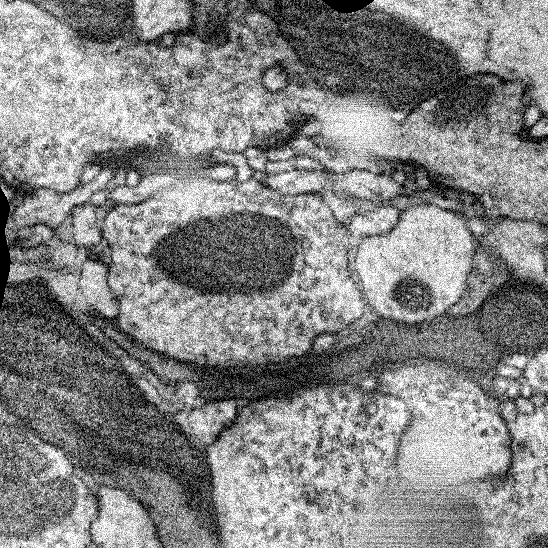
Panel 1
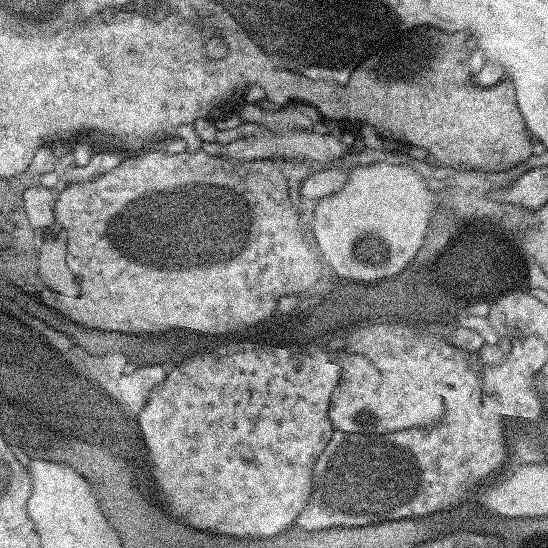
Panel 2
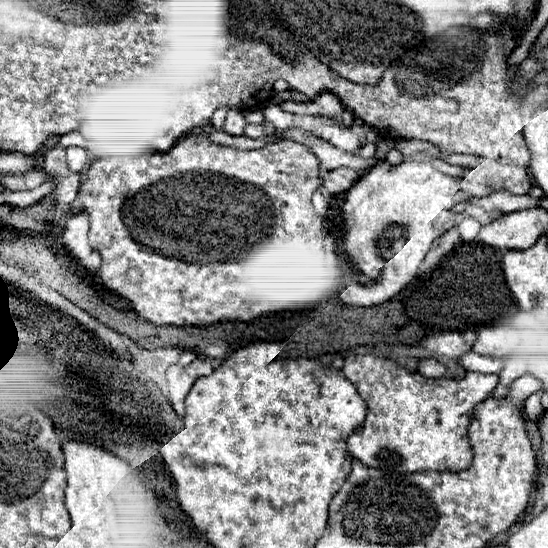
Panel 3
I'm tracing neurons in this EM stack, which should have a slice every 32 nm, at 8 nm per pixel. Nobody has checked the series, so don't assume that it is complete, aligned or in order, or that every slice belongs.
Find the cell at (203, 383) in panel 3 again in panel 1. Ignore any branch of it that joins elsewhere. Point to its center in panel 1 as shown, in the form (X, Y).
(295, 485)

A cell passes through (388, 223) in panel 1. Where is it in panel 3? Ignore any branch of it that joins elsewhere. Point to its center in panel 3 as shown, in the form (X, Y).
(340, 181)

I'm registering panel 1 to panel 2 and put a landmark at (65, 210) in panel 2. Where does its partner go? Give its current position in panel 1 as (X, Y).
(112, 228)

